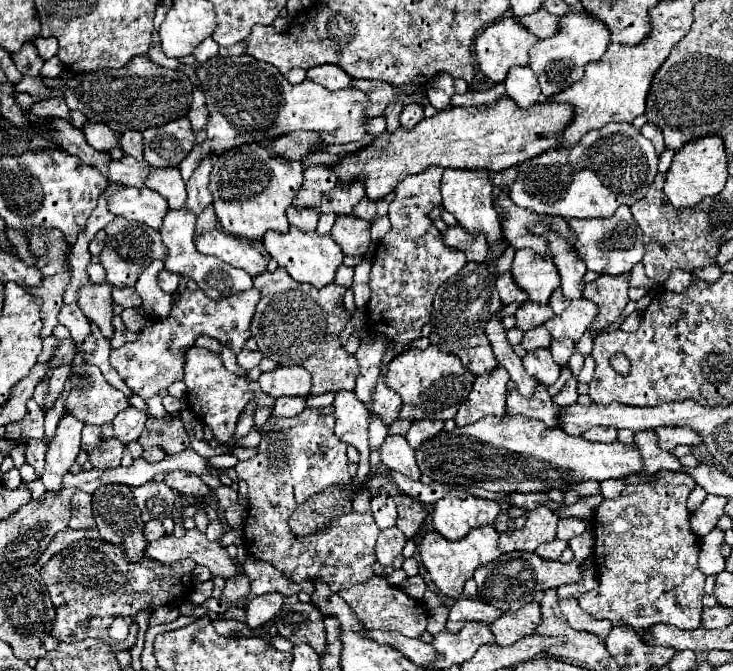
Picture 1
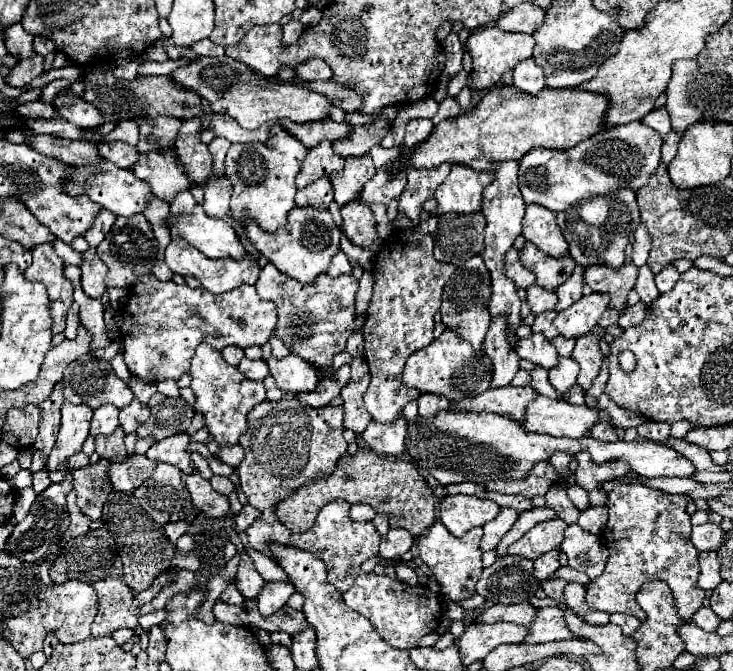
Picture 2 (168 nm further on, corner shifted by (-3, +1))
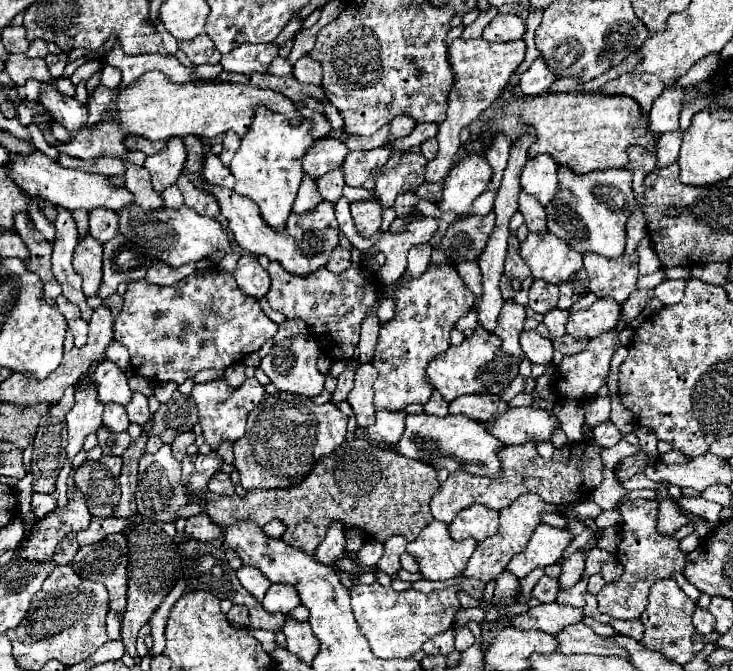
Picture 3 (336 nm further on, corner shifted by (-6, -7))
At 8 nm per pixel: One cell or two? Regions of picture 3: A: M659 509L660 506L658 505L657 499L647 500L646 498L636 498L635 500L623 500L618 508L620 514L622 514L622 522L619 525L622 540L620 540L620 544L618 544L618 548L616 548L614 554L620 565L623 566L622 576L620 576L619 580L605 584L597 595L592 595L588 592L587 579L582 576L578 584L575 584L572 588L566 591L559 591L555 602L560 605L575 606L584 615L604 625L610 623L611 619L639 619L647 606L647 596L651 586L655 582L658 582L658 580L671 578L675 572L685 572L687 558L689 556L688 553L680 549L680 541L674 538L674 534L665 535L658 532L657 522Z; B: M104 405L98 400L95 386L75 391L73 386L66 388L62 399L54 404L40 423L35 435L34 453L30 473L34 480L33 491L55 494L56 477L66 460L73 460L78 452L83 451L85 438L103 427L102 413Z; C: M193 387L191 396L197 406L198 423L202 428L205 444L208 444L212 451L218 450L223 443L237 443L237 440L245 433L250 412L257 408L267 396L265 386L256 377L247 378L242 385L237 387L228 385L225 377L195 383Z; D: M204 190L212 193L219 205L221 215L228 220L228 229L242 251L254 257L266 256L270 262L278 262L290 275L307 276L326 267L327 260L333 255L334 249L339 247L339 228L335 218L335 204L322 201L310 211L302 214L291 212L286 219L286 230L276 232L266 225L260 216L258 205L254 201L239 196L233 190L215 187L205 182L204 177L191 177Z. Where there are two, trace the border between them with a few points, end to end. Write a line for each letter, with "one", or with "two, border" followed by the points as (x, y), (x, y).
A: two, border (596, 595), (597, 609), (611, 618)
B: two, border (75, 391), (73, 405), (64, 417), (66, 426), (64, 451), (66, 459)
C: one
D: one

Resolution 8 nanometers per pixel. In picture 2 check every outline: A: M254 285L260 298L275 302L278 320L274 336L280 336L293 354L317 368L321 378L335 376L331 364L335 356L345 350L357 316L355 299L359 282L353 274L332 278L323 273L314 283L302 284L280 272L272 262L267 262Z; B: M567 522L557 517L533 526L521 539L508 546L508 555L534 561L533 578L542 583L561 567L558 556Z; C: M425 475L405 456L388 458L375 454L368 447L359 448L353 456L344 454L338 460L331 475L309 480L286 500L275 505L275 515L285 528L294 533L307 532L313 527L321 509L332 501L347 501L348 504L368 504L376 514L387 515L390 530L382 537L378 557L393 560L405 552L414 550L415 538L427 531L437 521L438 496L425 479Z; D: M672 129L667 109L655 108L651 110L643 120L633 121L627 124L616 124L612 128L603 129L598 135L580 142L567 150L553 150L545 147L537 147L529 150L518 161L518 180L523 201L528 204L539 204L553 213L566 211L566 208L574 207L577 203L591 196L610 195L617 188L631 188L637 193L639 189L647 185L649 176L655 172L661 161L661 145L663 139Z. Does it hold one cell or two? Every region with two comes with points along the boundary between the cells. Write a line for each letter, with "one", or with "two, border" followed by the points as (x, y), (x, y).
A: one
B: two, border (559, 549), (551, 549), (541, 553), (534, 561)
C: two, border (390, 528), (403, 527), (414, 538)
D: two, border (639, 121), (654, 129), (662, 139)

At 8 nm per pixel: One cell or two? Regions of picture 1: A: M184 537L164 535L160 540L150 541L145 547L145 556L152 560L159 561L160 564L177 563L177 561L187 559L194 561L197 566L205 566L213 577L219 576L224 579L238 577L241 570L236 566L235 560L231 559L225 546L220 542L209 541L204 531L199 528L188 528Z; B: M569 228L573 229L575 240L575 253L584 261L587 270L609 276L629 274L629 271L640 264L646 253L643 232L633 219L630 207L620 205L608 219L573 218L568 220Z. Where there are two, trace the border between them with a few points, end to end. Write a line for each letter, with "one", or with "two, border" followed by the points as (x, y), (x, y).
A: one
B: one

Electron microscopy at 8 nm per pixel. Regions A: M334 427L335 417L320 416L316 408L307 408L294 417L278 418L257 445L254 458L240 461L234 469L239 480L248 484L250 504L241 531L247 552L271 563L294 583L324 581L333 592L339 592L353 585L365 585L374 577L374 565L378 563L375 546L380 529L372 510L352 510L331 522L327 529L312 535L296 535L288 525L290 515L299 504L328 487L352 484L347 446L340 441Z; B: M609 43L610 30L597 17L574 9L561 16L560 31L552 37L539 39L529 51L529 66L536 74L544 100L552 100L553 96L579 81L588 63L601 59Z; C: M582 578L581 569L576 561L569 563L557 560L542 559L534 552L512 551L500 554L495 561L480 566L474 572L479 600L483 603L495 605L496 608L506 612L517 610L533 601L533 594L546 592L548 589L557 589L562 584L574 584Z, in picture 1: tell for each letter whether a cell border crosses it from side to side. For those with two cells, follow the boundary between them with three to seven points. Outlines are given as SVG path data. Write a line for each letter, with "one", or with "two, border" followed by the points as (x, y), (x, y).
A: one
B: one
C: one

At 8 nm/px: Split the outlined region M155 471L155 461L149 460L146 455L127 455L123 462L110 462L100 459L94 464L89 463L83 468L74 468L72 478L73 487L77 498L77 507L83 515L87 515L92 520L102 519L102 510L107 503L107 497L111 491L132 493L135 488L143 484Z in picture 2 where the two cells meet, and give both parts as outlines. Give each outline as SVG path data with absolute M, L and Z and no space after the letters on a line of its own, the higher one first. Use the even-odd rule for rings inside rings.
M127 455L123 462L112 462L108 468L108 479L111 479L114 491L132 493L143 484L155 471L155 461L146 455Z
M100 459L94 464L89 463L83 468L74 468L72 478L77 498L77 507L83 515L92 520L102 519L102 510L107 497L114 491L111 479L108 479L108 468L111 462Z

